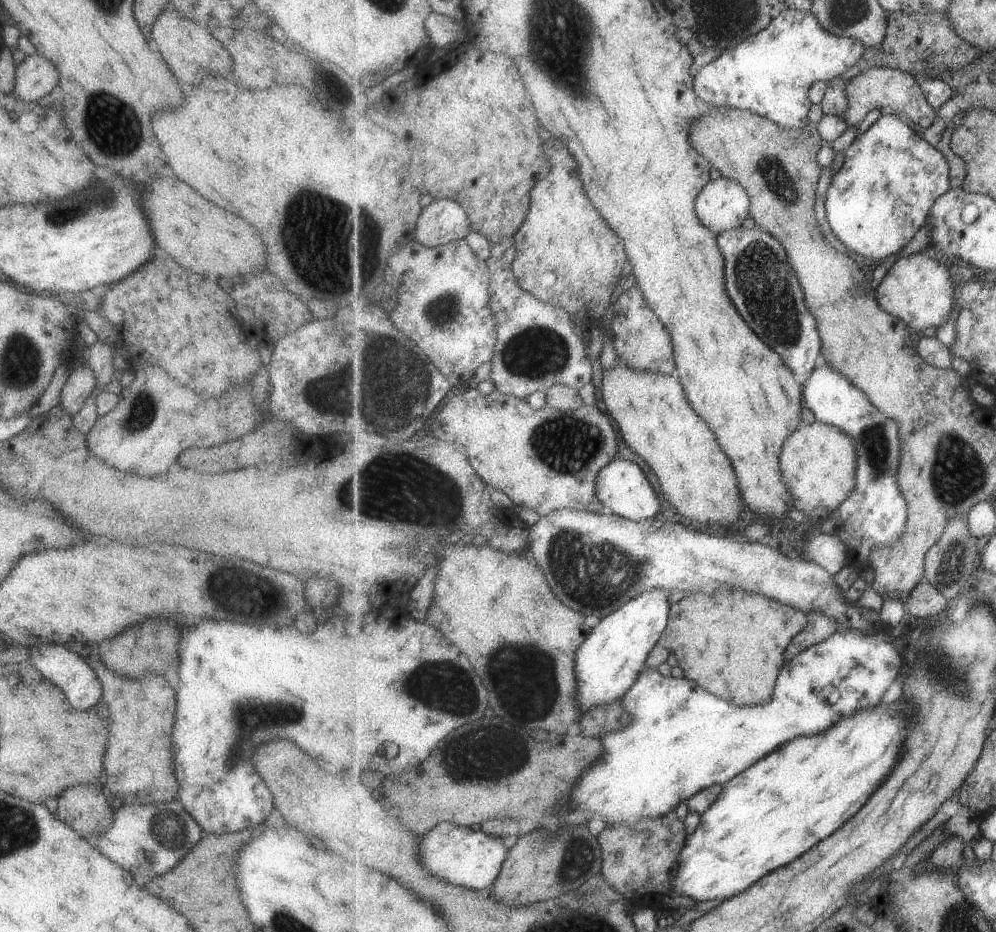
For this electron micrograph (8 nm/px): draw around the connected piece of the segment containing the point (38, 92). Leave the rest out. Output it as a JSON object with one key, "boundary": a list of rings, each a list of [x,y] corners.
{"boundary":[[[39,53],[25,55],[14,68],[15,82],[11,94],[21,102],[35,102],[57,91],[59,74],[47,58]]]}

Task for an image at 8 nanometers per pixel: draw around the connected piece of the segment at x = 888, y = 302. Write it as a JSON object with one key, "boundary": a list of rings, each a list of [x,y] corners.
{"boundary":[[[930,251],[911,253],[901,257],[889,269],[887,276],[876,289],[879,306],[891,316],[905,322],[909,328],[923,332],[925,328],[943,326],[955,308],[955,286],[949,272],[949,262]]]}

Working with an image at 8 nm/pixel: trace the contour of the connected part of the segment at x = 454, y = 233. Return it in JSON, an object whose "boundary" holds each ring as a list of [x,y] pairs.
{"boundary":[[[434,199],[418,220],[415,240],[436,247],[469,236],[472,220],[463,205],[453,199]]]}

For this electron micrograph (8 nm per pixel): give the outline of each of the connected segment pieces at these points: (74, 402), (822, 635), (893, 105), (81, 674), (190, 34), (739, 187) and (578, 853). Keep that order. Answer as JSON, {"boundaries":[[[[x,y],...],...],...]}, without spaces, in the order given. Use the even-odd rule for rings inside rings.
{"boundaries":[[[[77,366],[77,370],[71,371],[63,383],[61,387],[61,391],[59,393],[59,401],[57,406],[60,408],[61,412],[65,412],[65,414],[69,414],[69,416],[73,416],[76,412],[79,412],[81,406],[83,406],[83,402],[91,392],[93,392],[93,388],[95,388],[95,374],[93,370],[88,366]]],[[[811,612],[811,614],[808,614],[808,620],[807,628],[804,628],[797,636],[794,636],[791,644],[787,646],[785,652],[787,661],[793,660],[803,650],[827,640],[841,628],[833,618],[829,618],[823,612]]],[[[877,66],[852,78],[847,85],[849,108],[843,115],[848,126],[858,126],[865,120],[865,116],[876,108],[883,112],[905,112],[916,125],[921,126],[922,129],[929,129],[937,118],[937,114],[935,114],[937,109],[929,104],[926,94],[922,90],[921,80],[913,75],[905,70]]],[[[37,644],[30,649],[31,662],[39,674],[65,693],[71,708],[89,710],[102,698],[101,684],[90,665],[73,650],[57,644]]],[[[163,9],[163,12],[157,16],[157,20],[153,22],[151,29],[152,39],[158,46],[159,53],[167,62],[169,70],[175,74],[175,78],[187,86],[195,86],[199,84],[199,80],[209,74],[209,70],[213,70],[215,74],[229,74],[231,70],[231,58],[227,54],[227,50],[215,40],[215,37],[203,26],[189,22],[185,18],[181,18],[179,12],[175,10]]],[[[719,177],[698,196],[697,214],[718,235],[739,228],[750,216],[750,194],[739,181]]],[[[587,823],[560,829],[547,825],[543,828],[541,825],[512,841],[501,874],[488,890],[493,900],[515,908],[555,899],[584,886],[587,880],[601,872],[602,857],[598,837],[591,836]]]]}

